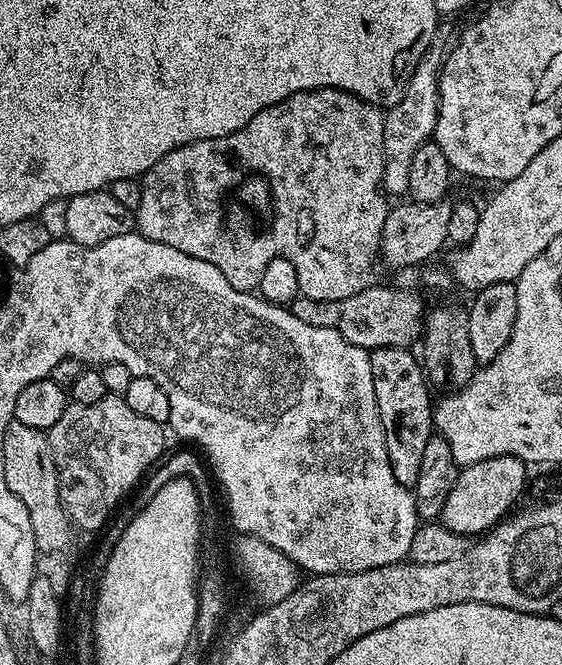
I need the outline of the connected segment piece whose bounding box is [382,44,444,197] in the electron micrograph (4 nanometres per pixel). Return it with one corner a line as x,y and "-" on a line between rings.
439,45
428,48
415,66
402,98
394,107
385,111
383,126
383,189
387,195
403,197
409,188
411,161
419,146
426,144
434,135
438,114
438,82
444,52

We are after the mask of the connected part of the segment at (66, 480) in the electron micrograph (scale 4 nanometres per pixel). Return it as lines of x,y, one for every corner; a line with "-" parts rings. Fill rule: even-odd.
109,394
102,402
90,406
69,403
62,418
54,422
46,435
64,509
79,531
81,528
84,532
99,533
109,523
125,497
165,455
164,431
165,425
150,422
150,418
142,418
142,414
134,414
123,396

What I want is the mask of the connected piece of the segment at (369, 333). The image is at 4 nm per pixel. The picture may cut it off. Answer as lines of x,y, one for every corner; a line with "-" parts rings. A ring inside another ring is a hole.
373,286
350,298
337,300
315,300
299,295
292,301
290,311
298,318
302,318
302,322
310,322
310,326
338,330
338,334
342,334
346,342
359,348
411,349
421,339
426,304
404,288

